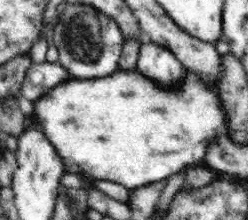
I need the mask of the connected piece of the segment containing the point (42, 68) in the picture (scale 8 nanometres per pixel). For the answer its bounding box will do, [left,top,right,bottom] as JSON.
[18,62,71,101]

